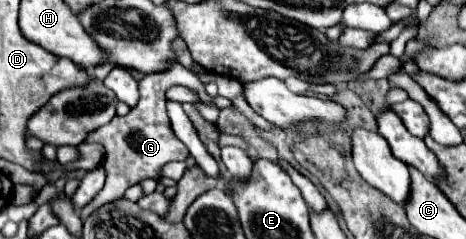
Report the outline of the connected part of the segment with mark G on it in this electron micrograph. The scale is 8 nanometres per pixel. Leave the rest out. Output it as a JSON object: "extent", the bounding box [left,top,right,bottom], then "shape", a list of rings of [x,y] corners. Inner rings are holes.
{"extent":[80,64,214,218],"shape":[[[182,64],[174,66],[174,70],[166,70],[166,74],[144,76],[140,80],[140,102],[138,102],[138,106],[134,110],[130,110],[126,116],[116,116],[110,124],[98,128],[94,134],[90,134],[90,140],[86,140],[86,142],[98,142],[106,148],[104,168],[108,172],[108,178],[106,178],[104,190],[100,190],[96,194],[96,198],[80,210],[82,218],[88,218],[92,214],[92,210],[96,210],[98,206],[102,206],[106,202],[114,202],[114,198],[120,198],[124,194],[124,190],[132,184],[138,184],[146,178],[160,180],[160,172],[162,172],[164,164],[168,164],[172,160],[186,160],[190,156],[188,148],[174,136],[174,132],[170,128],[168,114],[166,114],[164,92],[174,84],[182,84],[182,86],[190,88],[198,94],[203,104],[213,106],[214,98],[206,94],[205,85],[198,80],[196,74],[186,70]]]}

